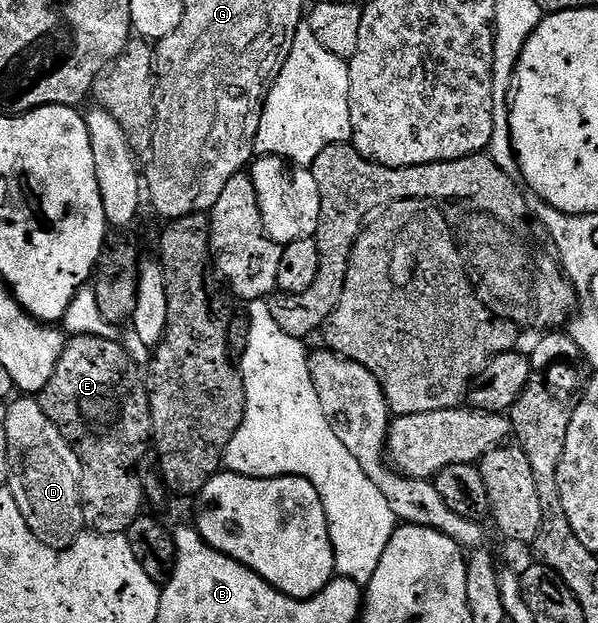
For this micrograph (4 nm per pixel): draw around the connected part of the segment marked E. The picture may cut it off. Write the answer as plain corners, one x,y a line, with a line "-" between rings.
89,335
69,338
64,352
56,363
50,381
38,396
42,409
58,425
66,441
78,453
82,465
80,496
84,506
84,525
89,532
98,535
123,535
145,510
146,479
140,476
144,454
153,442
152,414
148,404
148,388
145,380
136,372
136,363
124,352
123,342

